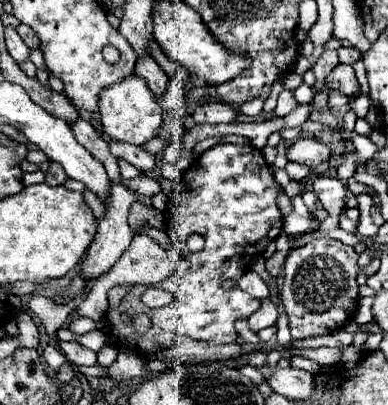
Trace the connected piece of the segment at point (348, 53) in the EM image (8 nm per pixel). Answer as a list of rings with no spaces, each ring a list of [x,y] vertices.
[[[341,47],[337,53],[339,53],[339,61],[349,63],[349,65],[357,63],[363,57],[363,53],[359,49],[355,49],[355,47]]]

